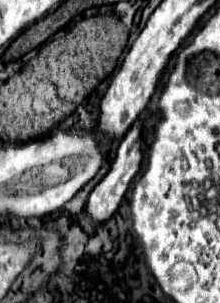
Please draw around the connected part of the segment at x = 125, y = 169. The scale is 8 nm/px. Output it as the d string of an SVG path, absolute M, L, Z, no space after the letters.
M138 119L130 131L122 137L116 159L106 177L94 187L88 199L88 215L94 221L106 221L120 205L132 179L140 171L142 153L142 119Z

